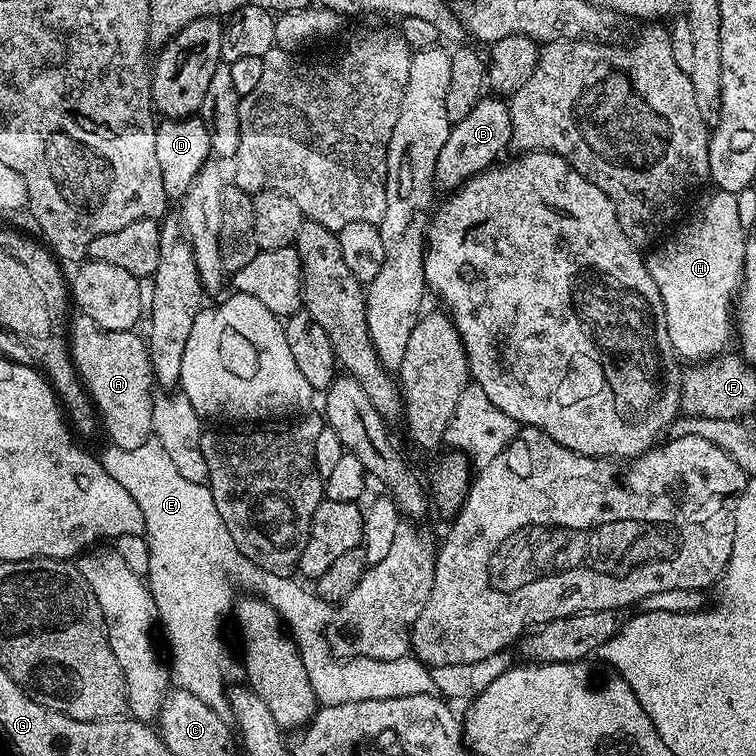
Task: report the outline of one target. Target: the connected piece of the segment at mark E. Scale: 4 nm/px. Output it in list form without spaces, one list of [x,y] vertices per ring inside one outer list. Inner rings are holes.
[[[153,438],[142,442],[142,446],[138,446],[135,450],[122,450],[116,445],[111,445],[109,449],[101,456],[100,461],[104,469],[116,482],[121,483],[130,496],[138,503],[138,508],[142,510],[145,540],[150,550],[150,570],[146,577],[146,583],[152,589],[152,597],[158,609],[158,616],[161,621],[168,620],[168,652],[172,655],[172,664],[170,660],[170,676],[174,681],[176,688],[185,688],[190,694],[194,694],[198,698],[202,698],[202,702],[209,704],[211,708],[223,709],[226,704],[226,688],[224,692],[224,644],[220,641],[220,627],[224,624],[224,619],[229,619],[230,613],[234,608],[234,601],[237,599],[236,588],[241,588],[244,594],[255,594],[262,598],[265,603],[276,608],[276,613],[280,615],[284,621],[287,631],[293,640],[296,641],[296,648],[300,652],[302,662],[306,666],[306,670],[310,674],[310,686],[314,686],[314,694],[317,701],[321,705],[329,704],[330,706],[338,706],[346,702],[370,702],[380,698],[406,698],[414,694],[426,694],[433,691],[433,684],[430,671],[425,665],[421,664],[415,656],[409,654],[402,660],[367,660],[366,658],[358,658],[357,660],[340,660],[332,655],[332,651],[328,648],[328,624],[332,621],[334,615],[333,605],[327,604],[322,598],[316,596],[315,591],[311,587],[305,586],[299,579],[291,580],[293,577],[288,574],[279,572],[268,572],[265,568],[260,568],[254,562],[250,562],[240,553],[238,546],[234,546],[234,538],[230,538],[230,530],[226,530],[226,522],[222,522],[222,514],[218,514],[218,506],[214,506],[214,498],[212,497],[212,489],[207,484],[199,484],[198,482],[186,482],[186,478],[182,478],[182,474],[178,474],[178,470],[174,466],[174,462],[170,462],[170,458],[166,458],[166,450],[160,445],[160,441]]]

